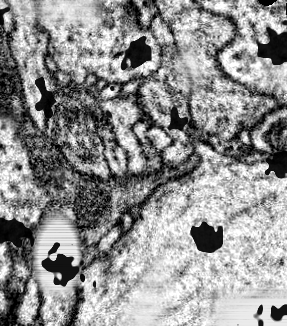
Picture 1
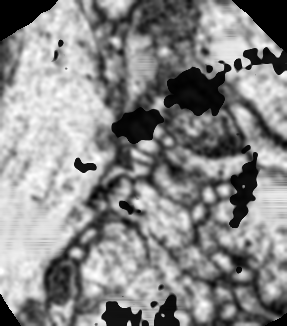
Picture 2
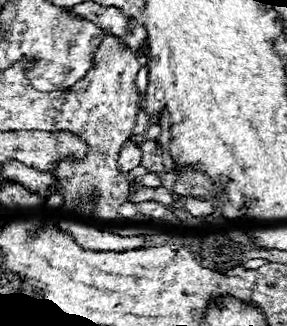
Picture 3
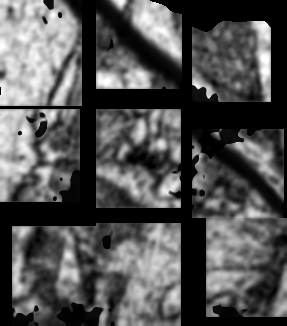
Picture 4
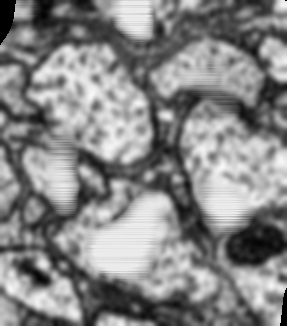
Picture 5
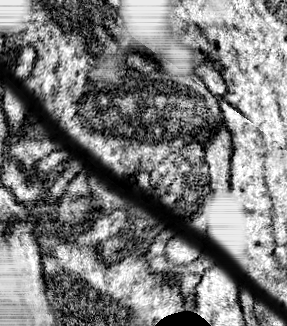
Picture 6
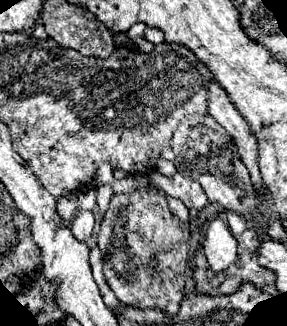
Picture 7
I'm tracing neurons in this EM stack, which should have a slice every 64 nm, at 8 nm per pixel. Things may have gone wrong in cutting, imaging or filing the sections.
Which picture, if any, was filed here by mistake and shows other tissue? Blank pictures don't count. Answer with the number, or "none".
5

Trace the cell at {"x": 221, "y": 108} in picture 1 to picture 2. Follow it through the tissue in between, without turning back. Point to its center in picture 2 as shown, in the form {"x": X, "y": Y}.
{"x": 116, "y": 264}

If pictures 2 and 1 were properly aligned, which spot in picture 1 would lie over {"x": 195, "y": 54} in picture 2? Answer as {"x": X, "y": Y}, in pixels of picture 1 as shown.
{"x": 51, "y": 201}

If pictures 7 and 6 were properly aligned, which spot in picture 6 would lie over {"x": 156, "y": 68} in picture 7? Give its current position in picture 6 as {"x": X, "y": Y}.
{"x": 177, "y": 91}

